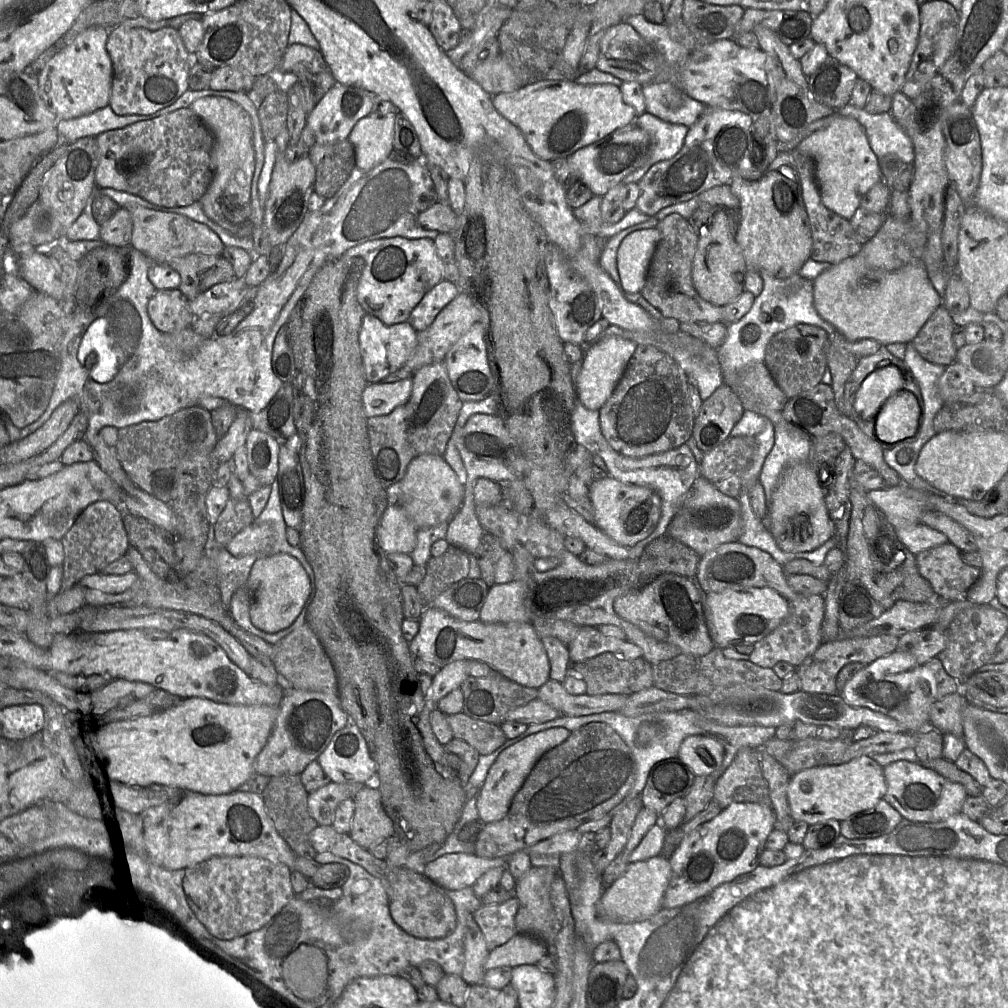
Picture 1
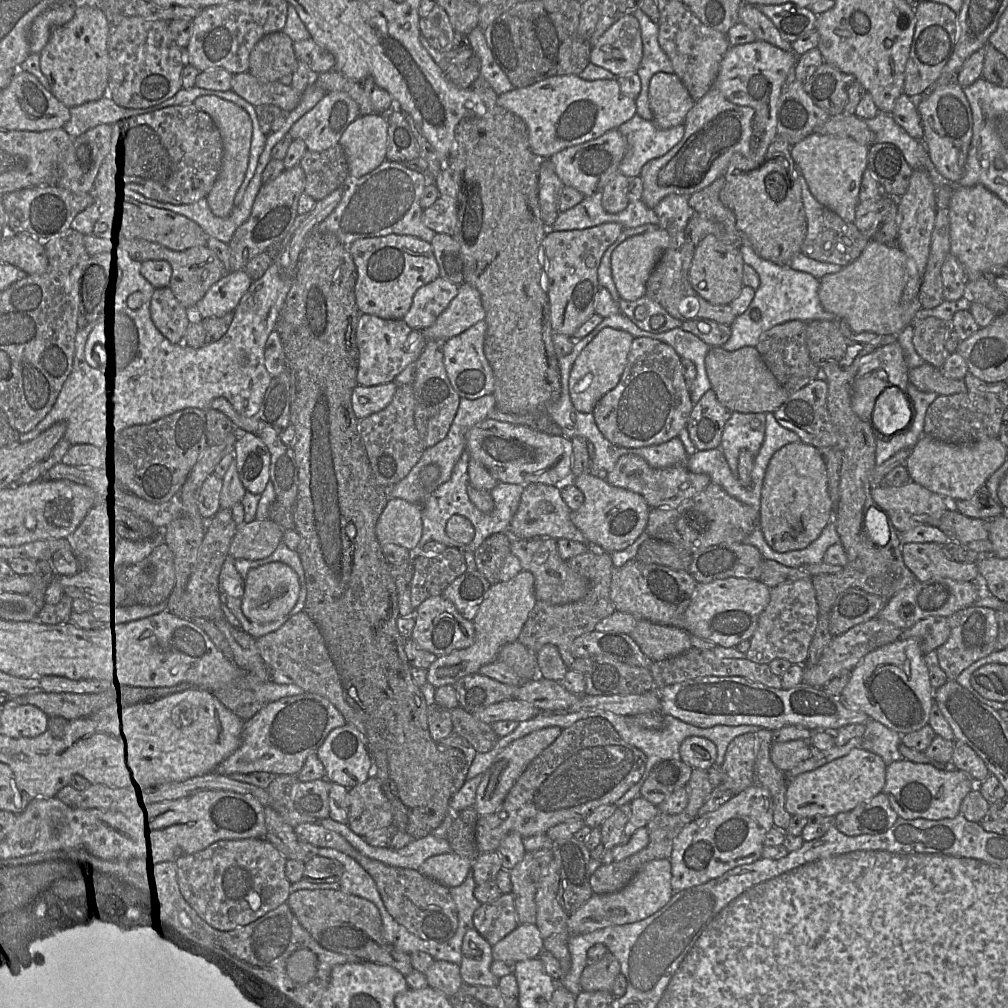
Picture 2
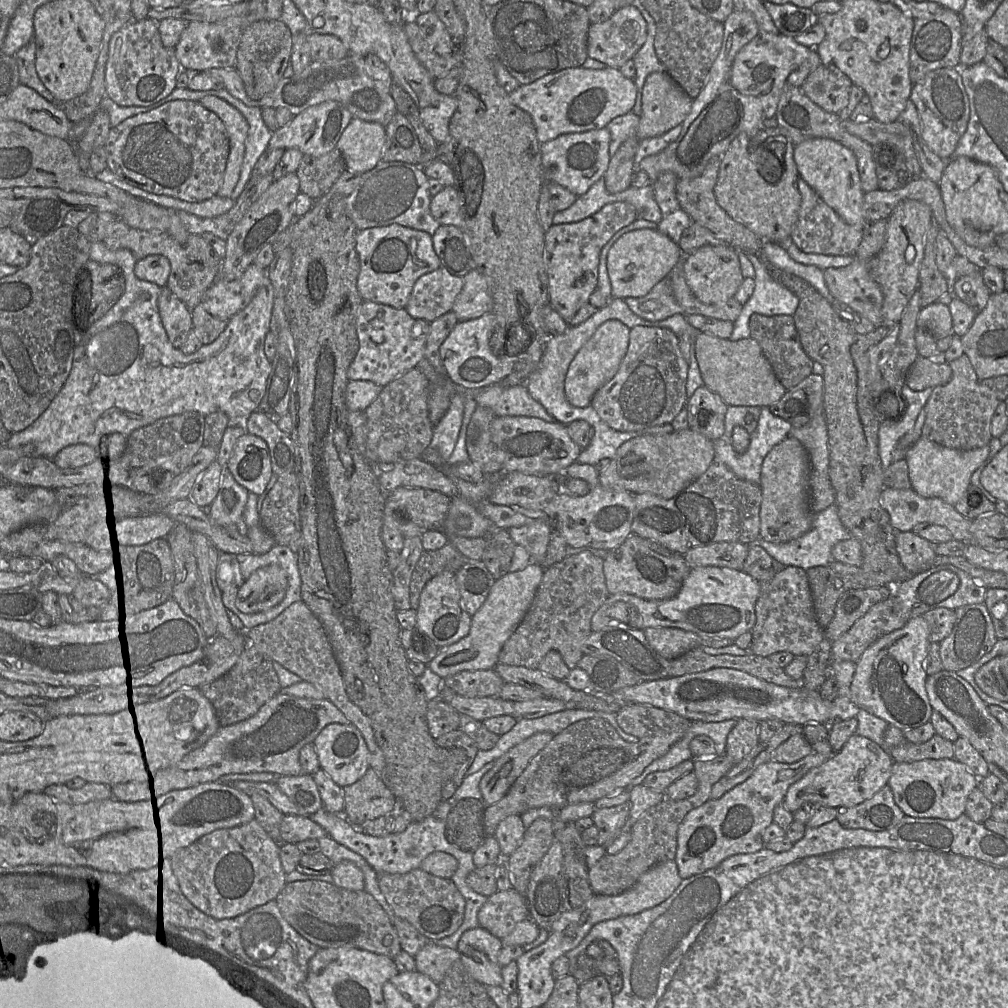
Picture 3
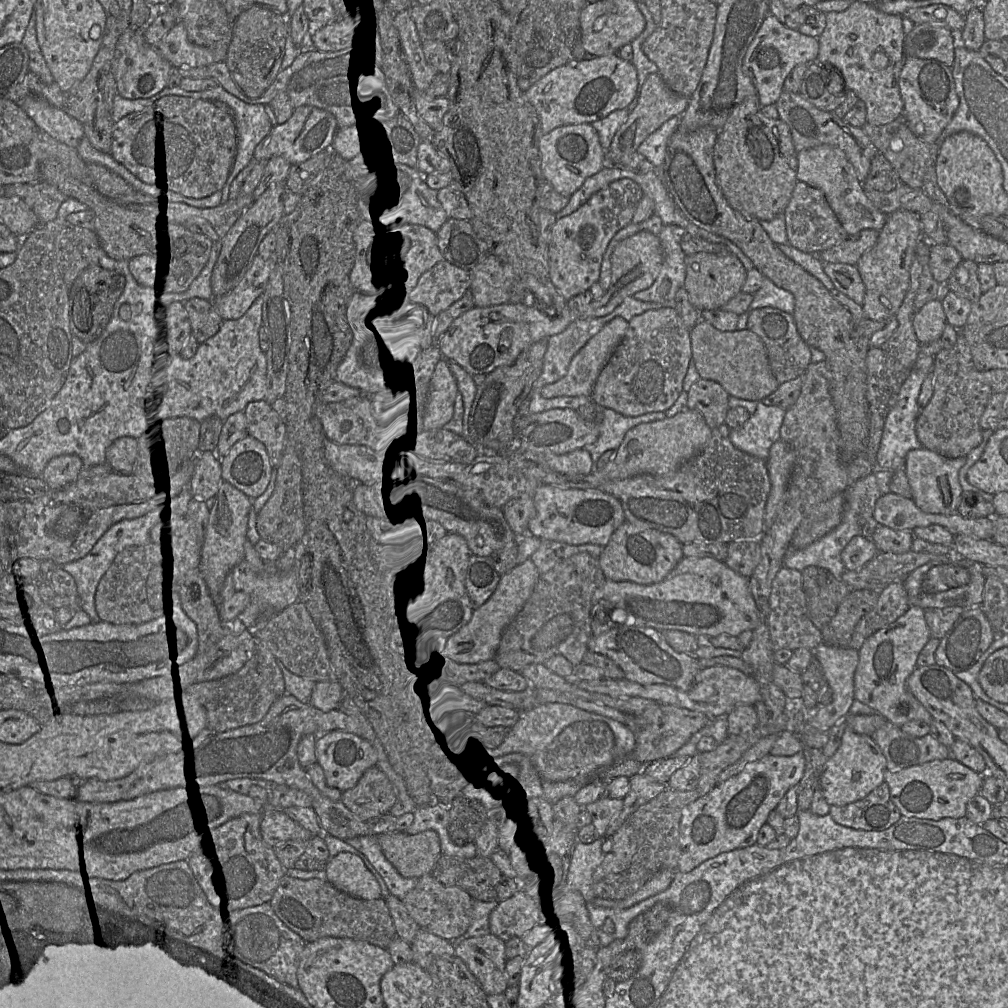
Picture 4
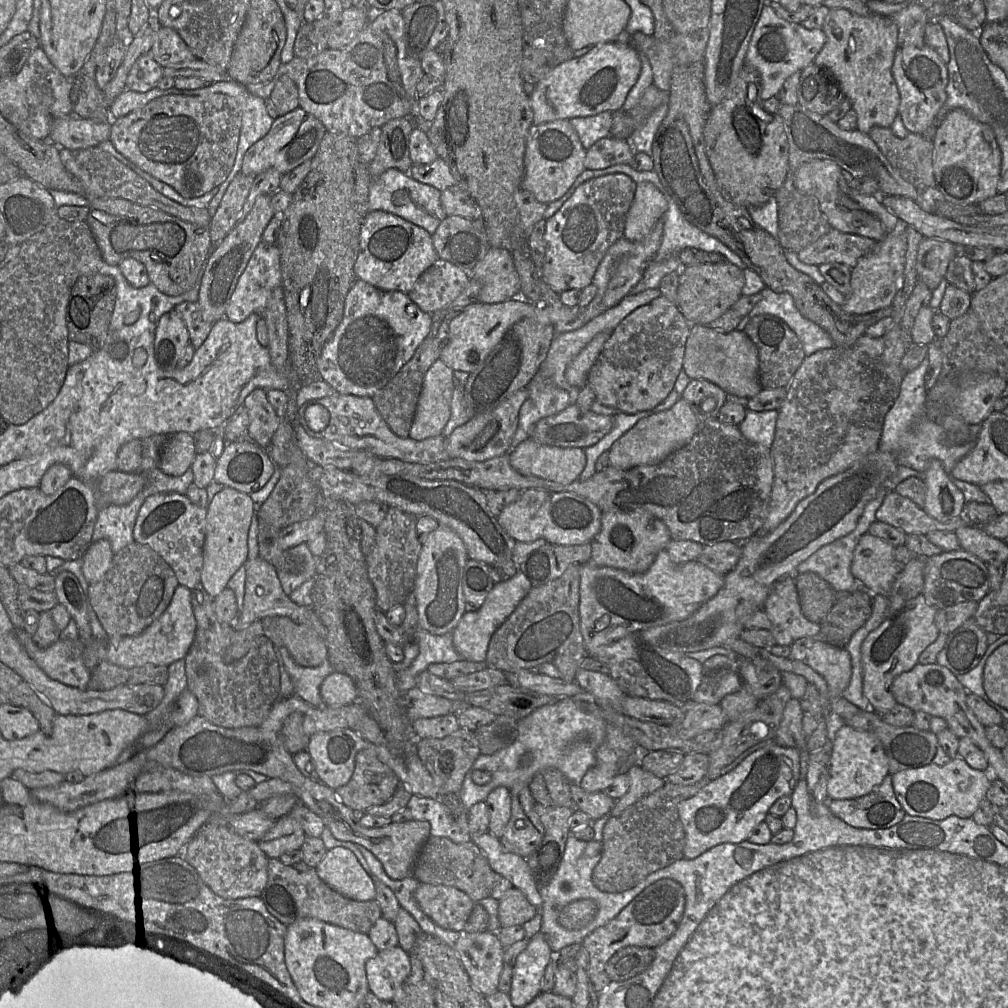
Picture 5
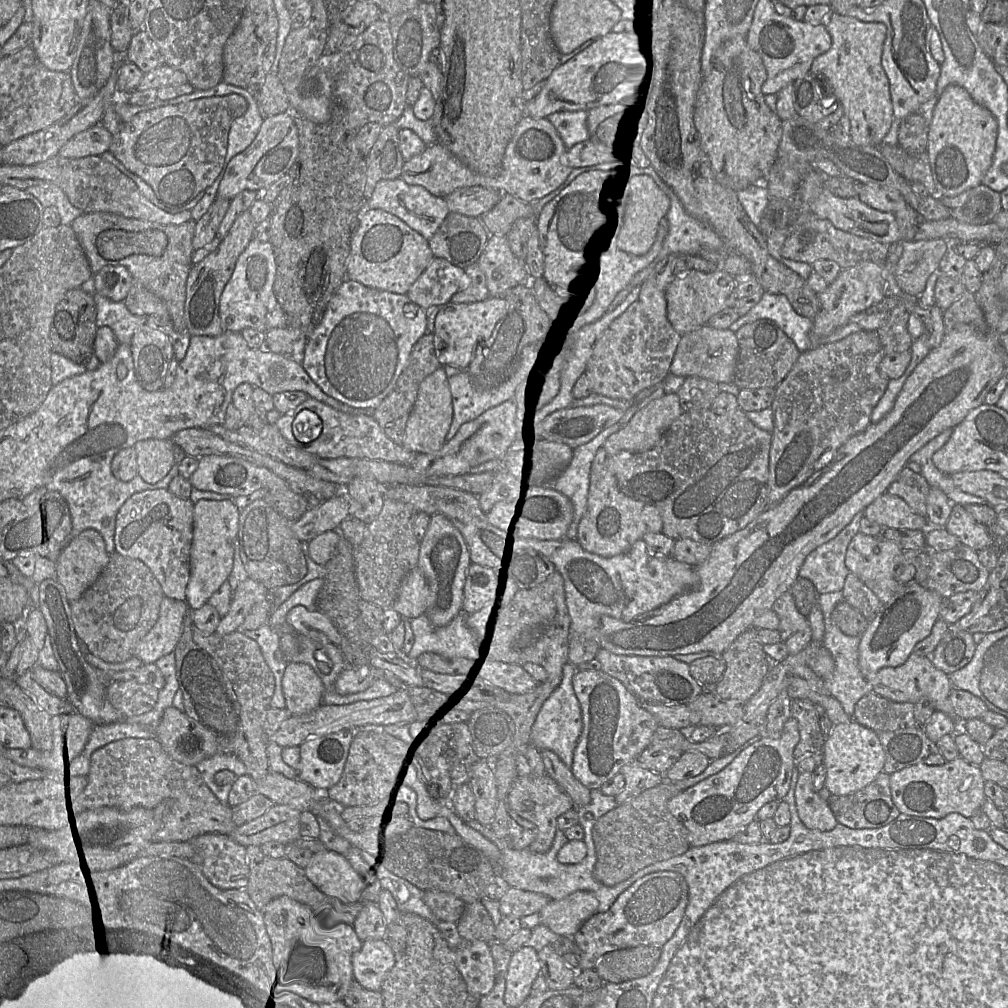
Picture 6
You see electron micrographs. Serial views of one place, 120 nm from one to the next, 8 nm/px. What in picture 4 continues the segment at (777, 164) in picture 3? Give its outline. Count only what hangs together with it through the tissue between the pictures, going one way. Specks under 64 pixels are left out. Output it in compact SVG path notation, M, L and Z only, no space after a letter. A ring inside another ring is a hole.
M758 96L745 98L728 116L717 131L713 148L713 163L716 183L728 204L746 218L769 221L782 214L787 206L796 180L797 159L791 134L787 125L777 119L769 119L761 112Z

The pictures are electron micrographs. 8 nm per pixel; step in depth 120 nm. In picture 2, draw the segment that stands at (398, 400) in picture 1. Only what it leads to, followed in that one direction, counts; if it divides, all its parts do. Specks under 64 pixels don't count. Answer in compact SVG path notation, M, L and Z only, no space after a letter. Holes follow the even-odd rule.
M394 382L376 386L357 385L352 393L352 407L359 420L386 408L392 401L398 384Z

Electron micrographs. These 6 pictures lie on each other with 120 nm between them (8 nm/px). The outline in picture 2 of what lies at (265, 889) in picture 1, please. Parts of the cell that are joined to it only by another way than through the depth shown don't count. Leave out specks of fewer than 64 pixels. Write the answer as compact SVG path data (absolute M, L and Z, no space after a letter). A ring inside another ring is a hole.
M265 838L219 840L205 849L176 860L180 892L197 914L222 931L247 925L286 903L291 883L285 874L287 859Z

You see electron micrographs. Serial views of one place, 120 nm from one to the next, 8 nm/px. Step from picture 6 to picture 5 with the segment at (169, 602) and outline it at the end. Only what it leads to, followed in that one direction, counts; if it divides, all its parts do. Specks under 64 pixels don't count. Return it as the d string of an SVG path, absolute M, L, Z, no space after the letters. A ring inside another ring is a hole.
M179 585L167 609L143 633L106 642L94 640L94 648L99 662L108 661L124 668L140 667L145 664L169 666L177 660L185 659L193 643L195 631L196 619L191 603L191 590Z

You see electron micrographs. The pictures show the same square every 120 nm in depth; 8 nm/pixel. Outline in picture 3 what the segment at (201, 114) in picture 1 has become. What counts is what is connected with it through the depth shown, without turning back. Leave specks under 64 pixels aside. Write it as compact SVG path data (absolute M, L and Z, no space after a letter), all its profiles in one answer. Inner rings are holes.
M207 96L199 102L222 120L228 134L229 155L222 183L216 195L230 197L240 177L248 123L236 108L218 97Z

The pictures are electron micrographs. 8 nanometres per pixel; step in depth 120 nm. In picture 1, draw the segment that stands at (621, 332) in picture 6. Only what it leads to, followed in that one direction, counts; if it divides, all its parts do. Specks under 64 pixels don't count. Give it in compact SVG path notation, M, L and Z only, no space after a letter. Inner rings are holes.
M649 344L637 345L620 381L599 413L602 434L612 449L633 458L663 453L686 444L692 436L695 420L686 373L670 355Z

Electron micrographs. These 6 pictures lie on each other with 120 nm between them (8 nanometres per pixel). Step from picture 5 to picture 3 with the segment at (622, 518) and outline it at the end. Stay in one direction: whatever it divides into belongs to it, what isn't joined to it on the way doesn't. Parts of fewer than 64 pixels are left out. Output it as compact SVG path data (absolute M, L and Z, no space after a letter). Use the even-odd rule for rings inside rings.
M632 533L619 547L609 551L603 570L610 594L628 593L645 600L666 600L679 592L691 568L683 555L659 554L651 549L649 540Z

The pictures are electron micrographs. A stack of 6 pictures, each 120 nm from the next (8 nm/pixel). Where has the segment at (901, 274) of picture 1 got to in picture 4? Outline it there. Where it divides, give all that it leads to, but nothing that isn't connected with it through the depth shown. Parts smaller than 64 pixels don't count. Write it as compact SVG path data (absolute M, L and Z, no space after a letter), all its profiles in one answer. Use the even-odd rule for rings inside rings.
M827 262L823 264L823 271L839 292L862 306L865 285L856 265Z

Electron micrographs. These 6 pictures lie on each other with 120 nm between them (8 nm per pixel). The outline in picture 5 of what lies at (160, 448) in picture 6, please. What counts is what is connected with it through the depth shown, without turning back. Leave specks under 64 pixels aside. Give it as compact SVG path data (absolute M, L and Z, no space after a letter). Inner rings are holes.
M188 432L168 435L162 447L158 468L170 476L178 476L191 466L196 452L194 439Z

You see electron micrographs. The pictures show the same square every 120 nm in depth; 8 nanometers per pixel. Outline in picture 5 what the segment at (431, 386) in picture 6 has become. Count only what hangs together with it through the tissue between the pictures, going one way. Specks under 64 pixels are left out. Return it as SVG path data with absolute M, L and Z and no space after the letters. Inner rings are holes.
M438 358L427 371L409 438L424 440L442 435L451 415L455 388L453 370Z

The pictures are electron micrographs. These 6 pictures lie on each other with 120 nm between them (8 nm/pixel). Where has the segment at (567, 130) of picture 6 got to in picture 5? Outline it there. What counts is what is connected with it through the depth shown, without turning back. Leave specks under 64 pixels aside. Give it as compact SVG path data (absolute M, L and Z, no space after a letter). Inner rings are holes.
M606 111L595 116L576 117L569 120L586 150L598 140L609 136L612 113Z

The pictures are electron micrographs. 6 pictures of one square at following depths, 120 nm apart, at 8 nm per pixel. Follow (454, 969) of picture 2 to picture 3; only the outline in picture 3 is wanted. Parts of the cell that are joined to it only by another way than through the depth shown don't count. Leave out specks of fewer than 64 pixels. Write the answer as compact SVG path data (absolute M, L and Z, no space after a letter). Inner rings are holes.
M429 941L415 956L416 970L439 984L451 965L460 959L455 949Z

